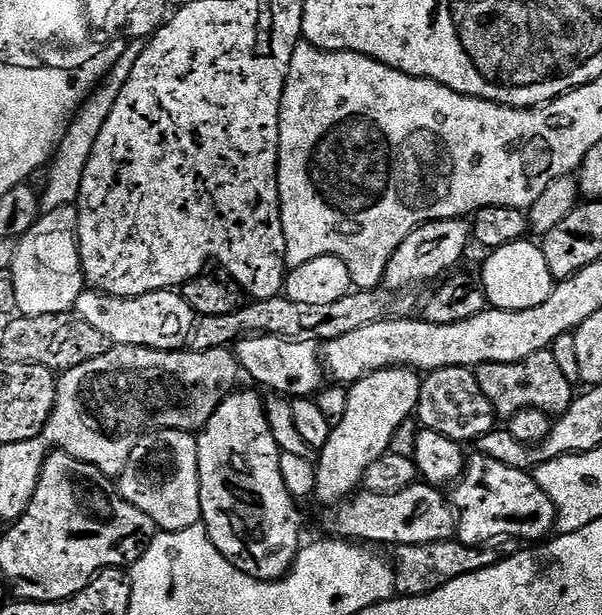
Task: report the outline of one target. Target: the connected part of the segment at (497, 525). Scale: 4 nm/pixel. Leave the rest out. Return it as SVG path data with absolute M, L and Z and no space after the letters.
M477 455L467 461L464 475L451 489L452 496L450 492L459 543L478 548L491 545L496 542L492 540L500 540L503 536L508 540L532 540L528 542L551 537L556 527L556 513L536 485L535 475L522 468L502 466L502 462L488 455Z

